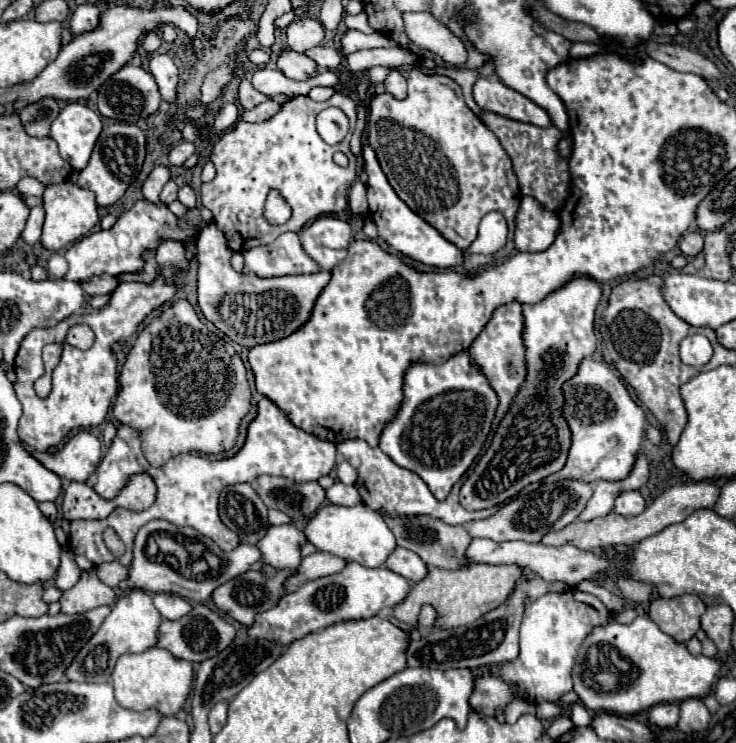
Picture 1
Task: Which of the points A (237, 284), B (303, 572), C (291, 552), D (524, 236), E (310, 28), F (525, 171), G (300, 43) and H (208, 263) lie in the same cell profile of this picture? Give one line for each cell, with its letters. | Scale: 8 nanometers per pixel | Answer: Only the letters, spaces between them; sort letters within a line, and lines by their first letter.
A H
B
C
D
E G
F

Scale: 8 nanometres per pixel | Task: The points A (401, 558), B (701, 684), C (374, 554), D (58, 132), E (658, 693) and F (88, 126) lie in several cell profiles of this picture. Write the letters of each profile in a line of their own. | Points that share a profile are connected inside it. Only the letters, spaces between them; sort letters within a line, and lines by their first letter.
A
B E
C
D F

